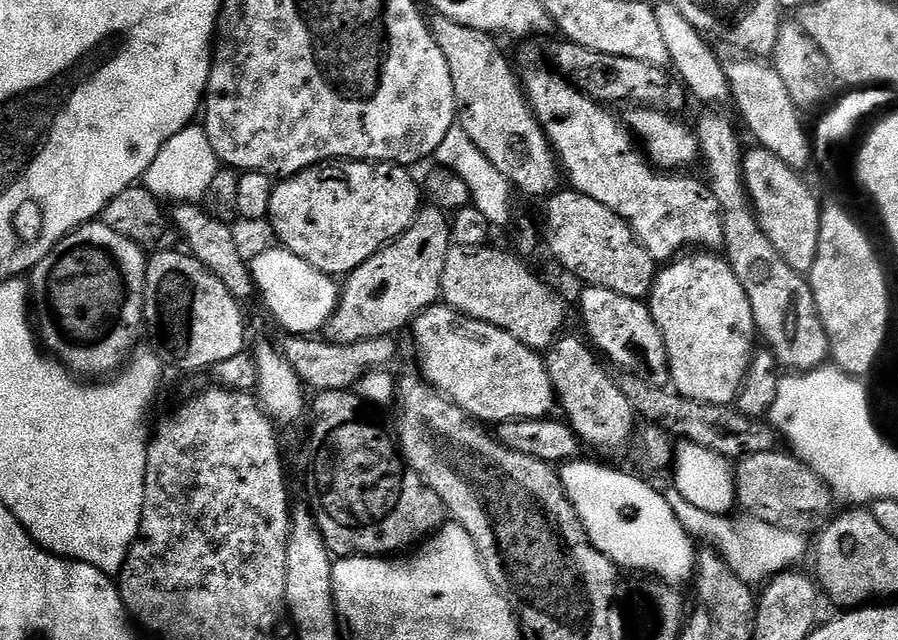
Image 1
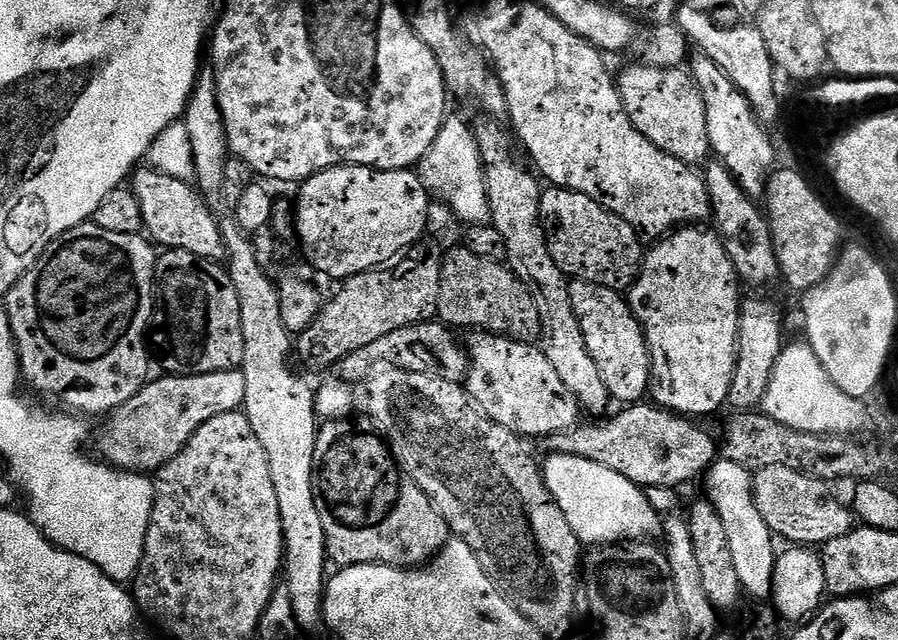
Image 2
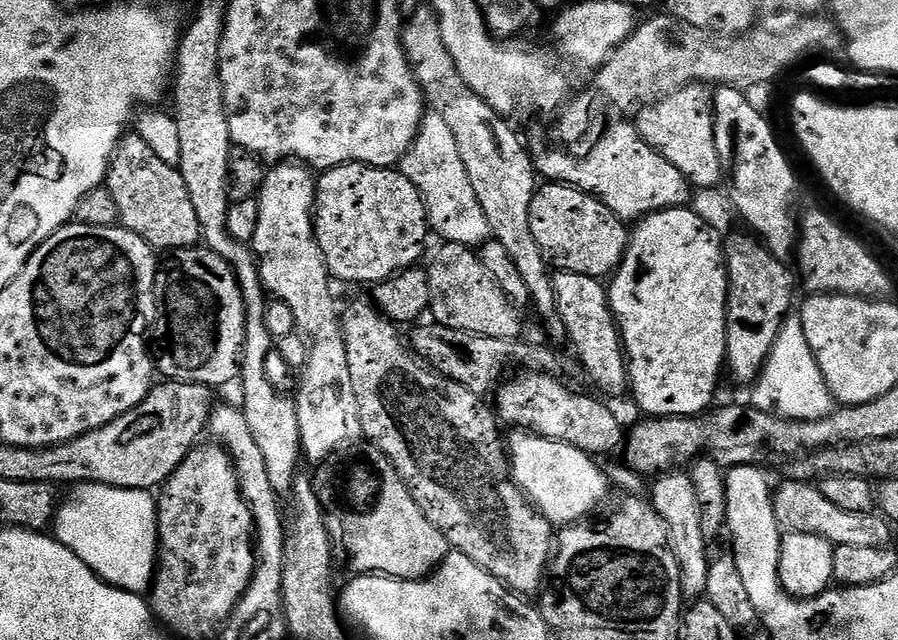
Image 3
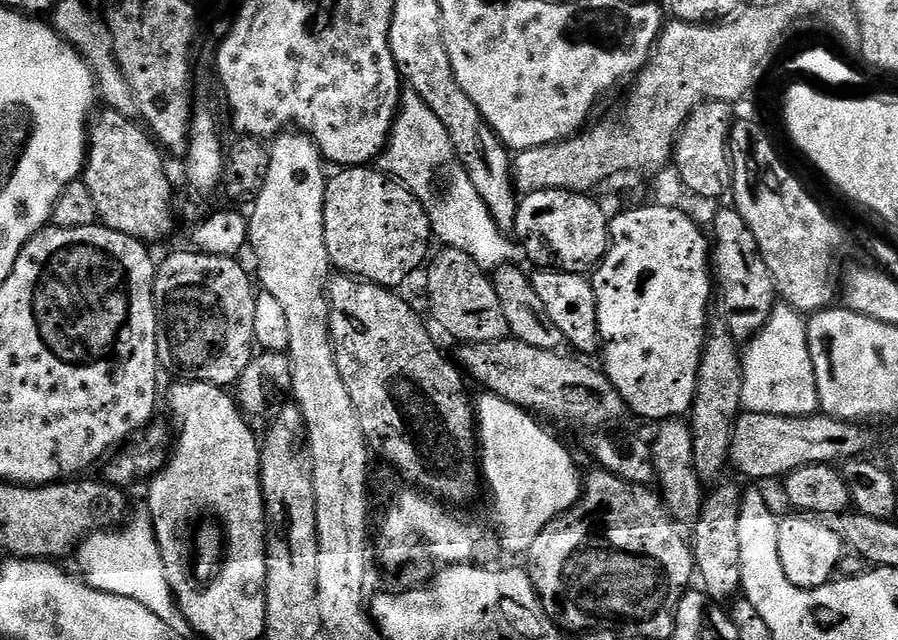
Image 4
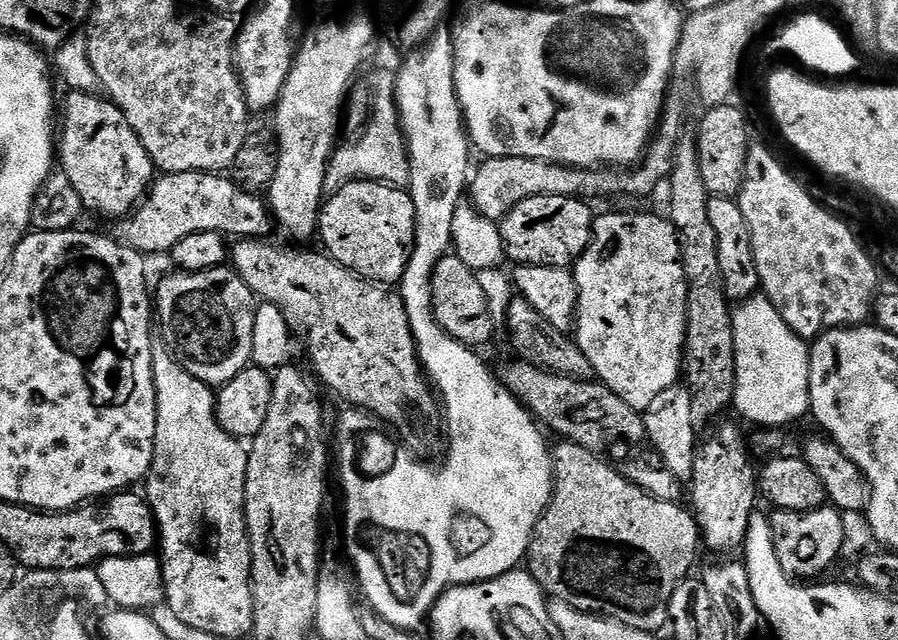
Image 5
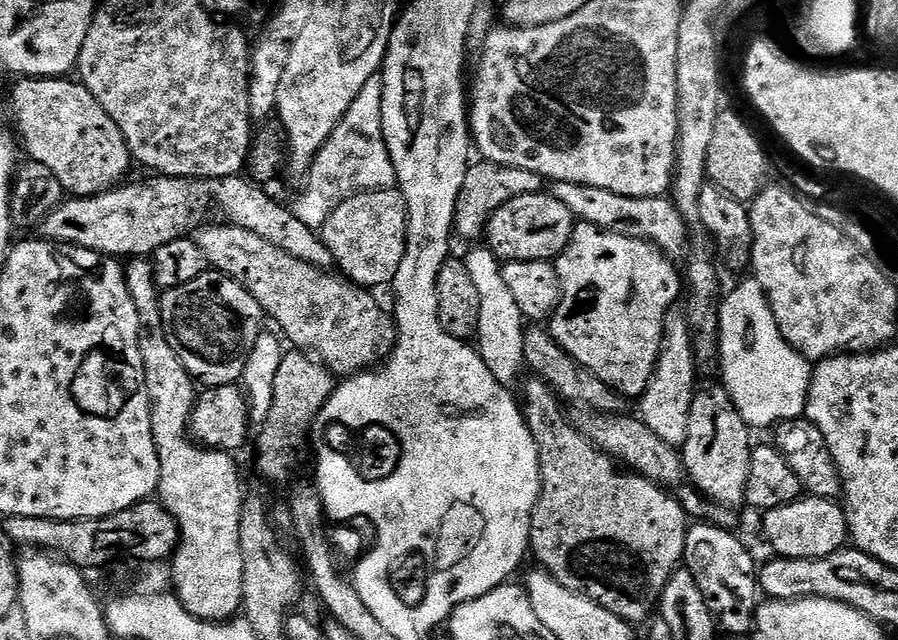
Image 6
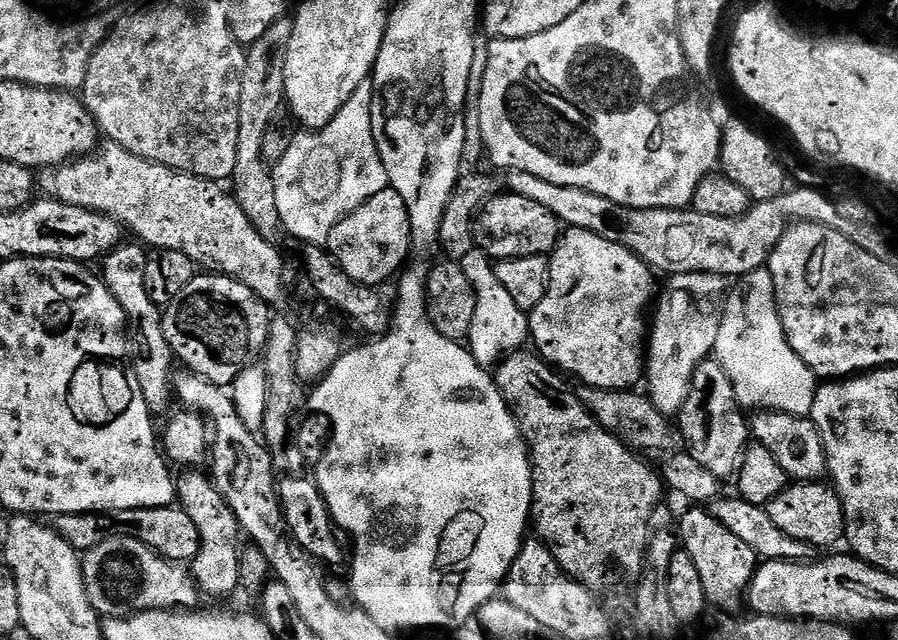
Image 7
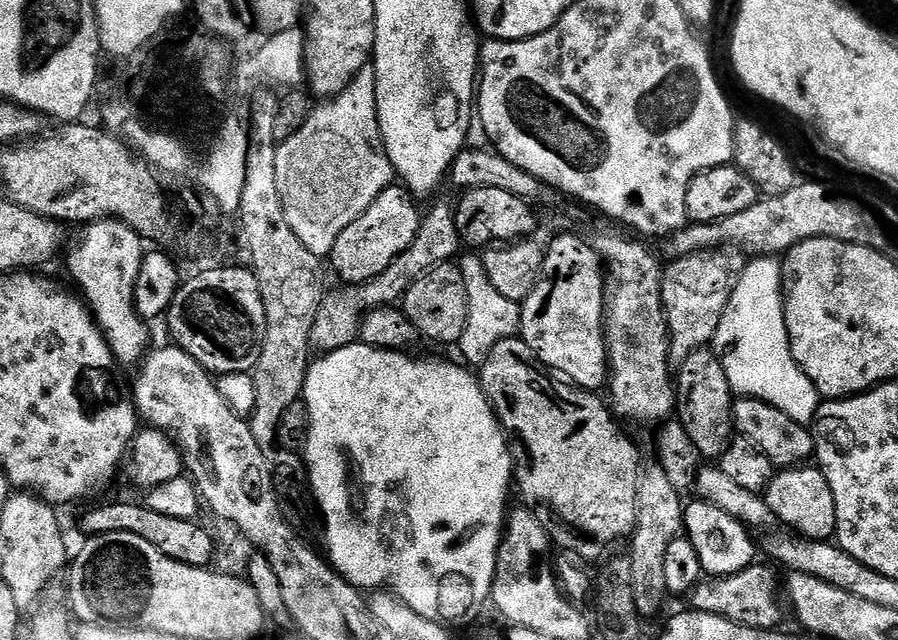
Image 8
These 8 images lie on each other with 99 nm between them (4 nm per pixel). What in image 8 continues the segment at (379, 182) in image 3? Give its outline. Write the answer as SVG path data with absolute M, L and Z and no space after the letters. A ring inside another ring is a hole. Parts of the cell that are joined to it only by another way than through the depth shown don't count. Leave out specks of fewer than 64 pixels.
M389 186L385 192L378 194L378 198L374 198L374 202L370 202L364 213L346 226L346 230L338 234L330 263L344 284L365 284L378 278L378 274L382 274L386 266L390 266L390 262L394 262L394 258L398 258L410 242L414 242L422 219L421 209L416 209L415 203L417 201L407 188Z

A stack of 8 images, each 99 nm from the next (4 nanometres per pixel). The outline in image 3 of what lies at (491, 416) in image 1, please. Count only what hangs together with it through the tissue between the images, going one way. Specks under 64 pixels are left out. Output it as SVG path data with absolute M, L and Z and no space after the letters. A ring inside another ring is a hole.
M524 370L521 373L517 380L505 379L494 393L495 411L505 425L513 424L513 429L569 444L593 458L601 458L616 447L617 451L625 443L626 428L604 405L607 403L603 399L595 395L579 396L571 392L562 381L556 380L560 378L547 372Z

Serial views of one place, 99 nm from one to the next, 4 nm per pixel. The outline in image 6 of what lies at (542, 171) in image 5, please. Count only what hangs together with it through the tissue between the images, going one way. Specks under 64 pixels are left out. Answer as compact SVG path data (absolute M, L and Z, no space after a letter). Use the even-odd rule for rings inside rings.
M479 162L479 163L480 164L473 163L471 167L469 167L468 173L466 174L466 178L462 178L462 190L458 190L458 202L456 203L456 209L454 210L454 222L452 223L455 235L459 237L459 239L461 236L461 238L464 240L474 240L470 242L479 241L476 239L478 239L479 236L481 239L481 237L485 235L486 229L488 227L488 221L491 220L492 215L494 215L494 213L498 209L500 209L502 206L506 206L506 202L510 202L511 200L513 200L514 198L518 198L522 194L534 194L535 192L543 192L545 191L546 188L546 181L544 177L539 176L538 174L534 174L530 170L522 170L521 168L508 168L507 166L505 166L505 164L494 164L491 162Z

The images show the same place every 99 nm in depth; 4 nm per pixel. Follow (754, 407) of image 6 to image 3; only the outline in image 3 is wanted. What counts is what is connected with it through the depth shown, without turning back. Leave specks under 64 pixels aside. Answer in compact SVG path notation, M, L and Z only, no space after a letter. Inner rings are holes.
M789 315L783 326L780 327L780 333L774 342L774 350L770 350L768 361L763 370L760 371L760 377L756 380L751 392L753 405L772 406L768 404L776 404L776 408L774 407L775 415L782 416L785 420L817 420L830 415L834 410L832 391L828 389L822 378L822 370L810 350L810 342L806 342L806 334L802 330L799 315Z

